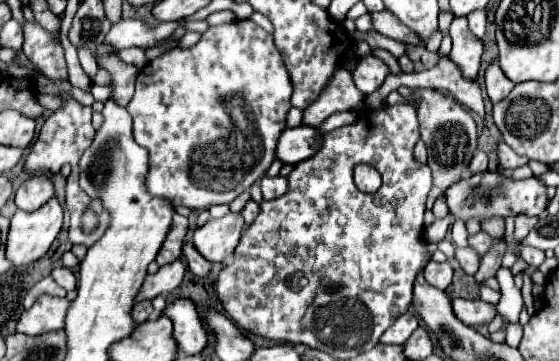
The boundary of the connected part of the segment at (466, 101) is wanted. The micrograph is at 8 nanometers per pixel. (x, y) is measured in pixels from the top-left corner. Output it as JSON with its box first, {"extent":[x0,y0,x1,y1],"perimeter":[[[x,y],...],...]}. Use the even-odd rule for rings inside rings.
{"extent":[365,54,485,116],"perimeter":[[[439,54],[439,58],[441,58],[441,60],[437,62],[437,68],[433,68],[431,72],[411,72],[411,74],[401,72],[401,74],[389,74],[389,76],[385,78],[385,82],[379,86],[379,90],[375,90],[371,96],[365,98],[365,106],[367,106],[367,110],[369,110],[369,108],[375,110],[375,108],[379,108],[381,104],[385,104],[385,98],[387,98],[387,94],[389,94],[391,90],[397,90],[399,86],[409,86],[409,88],[435,88],[435,90],[447,92],[447,94],[451,94],[453,98],[457,98],[463,106],[471,108],[471,110],[477,112],[479,116],[485,116],[483,96],[481,96],[481,90],[479,90],[477,80],[473,82],[471,78],[465,78],[463,72],[459,70],[459,66],[457,66],[449,56],[441,56],[441,54]]]}

